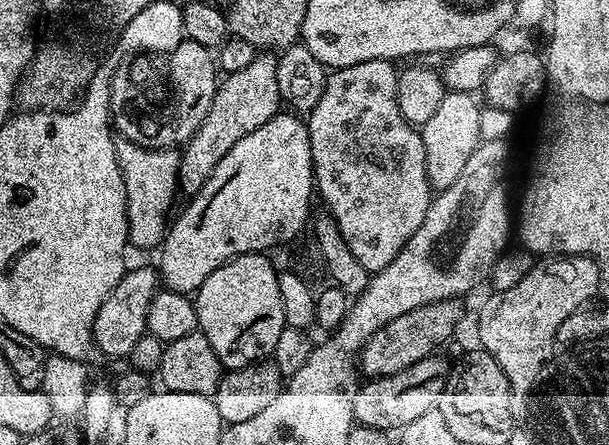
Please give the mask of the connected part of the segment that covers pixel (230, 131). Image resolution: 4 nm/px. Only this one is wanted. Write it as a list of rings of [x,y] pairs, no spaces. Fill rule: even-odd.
[[[272,51],[257,52],[256,58],[242,71],[227,74],[217,84],[216,94],[210,103],[210,111],[202,123],[202,127],[188,140],[180,153],[179,188],[185,194],[197,193],[214,175],[218,163],[222,163],[222,155],[238,143],[238,139],[246,139],[250,131],[258,131],[262,123],[281,112],[282,102],[278,91],[276,70],[277,54]]]

